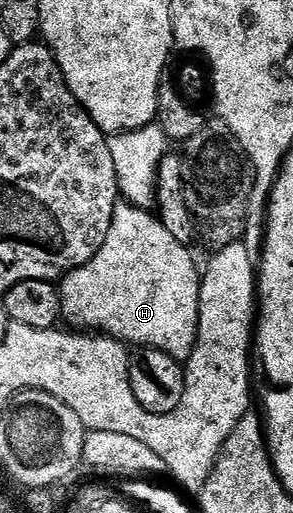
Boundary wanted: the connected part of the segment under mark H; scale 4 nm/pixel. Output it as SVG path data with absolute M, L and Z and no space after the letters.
M120 203L101 251L62 278L62 320L76 330L102 331L128 346L148 345L186 362L197 339L201 276L191 251L169 235L154 212Z

